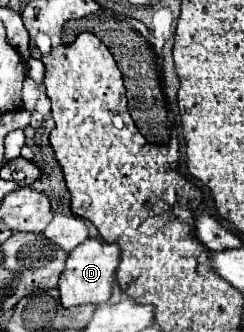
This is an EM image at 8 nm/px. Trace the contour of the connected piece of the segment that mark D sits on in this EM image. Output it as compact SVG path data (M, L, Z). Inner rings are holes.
M86 239L76 249L72 249L68 253L66 267L64 267L60 281L58 281L62 305L74 307L74 305L84 305L84 303L92 303L92 305L106 303L112 293L112 283L114 283L114 275L118 269L118 259L120 259L118 245L110 245L110 243L96 241L96 239Z

